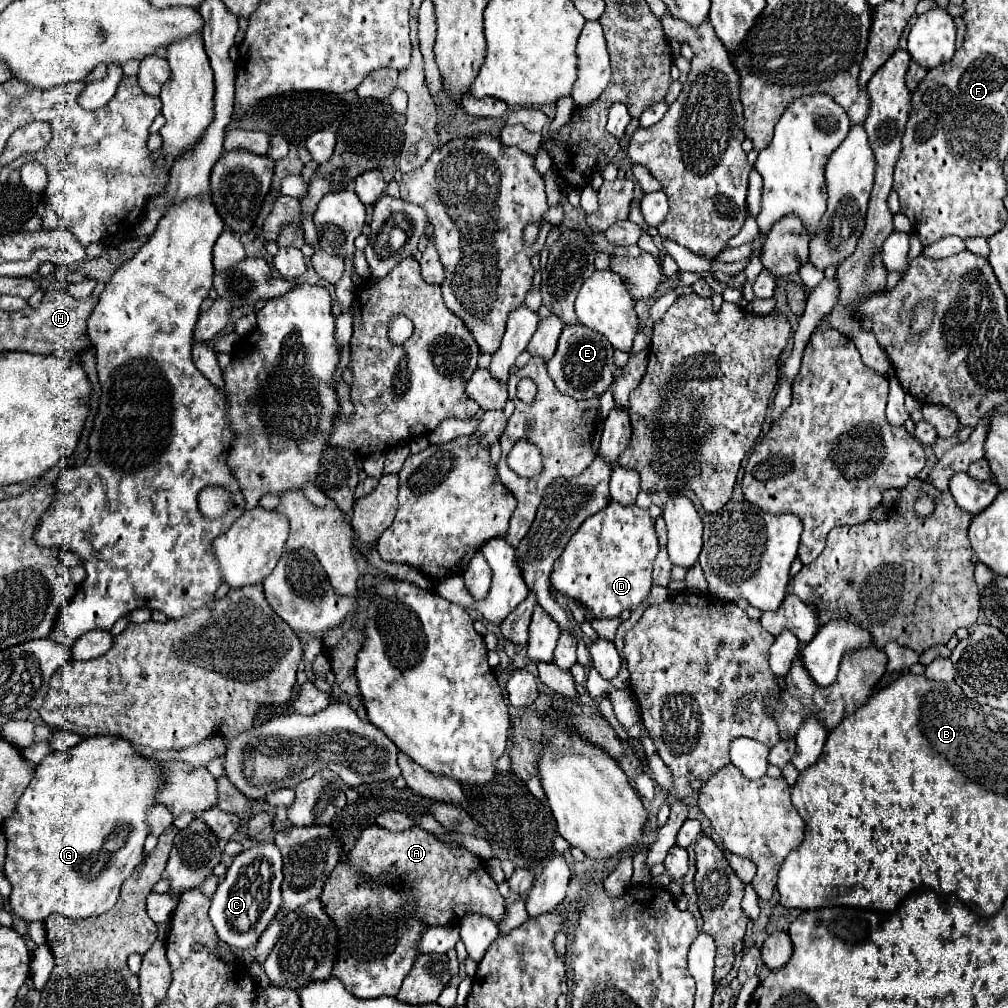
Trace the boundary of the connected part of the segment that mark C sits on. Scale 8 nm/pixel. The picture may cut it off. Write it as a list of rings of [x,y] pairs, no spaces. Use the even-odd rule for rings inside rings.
[[[272,841],[256,843],[256,847],[250,847],[234,857],[232,865],[226,871],[224,881],[218,885],[218,891],[214,893],[212,907],[210,907],[210,921],[216,927],[220,941],[237,949],[248,949],[256,945],[258,937],[272,923],[272,919],[282,903],[282,893],[280,893],[280,885],[284,880],[282,860],[280,849],[276,849],[276,845]],[[262,859],[268,859],[268,863],[270,863],[272,881],[270,881],[268,895],[264,895],[264,899],[258,899],[258,889],[262,885],[262,877],[260,877],[258,869],[260,869]],[[258,909],[260,909],[260,915],[258,915]]]

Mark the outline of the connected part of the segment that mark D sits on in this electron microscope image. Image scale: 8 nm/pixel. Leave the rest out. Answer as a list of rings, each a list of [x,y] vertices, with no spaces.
[[[610,501],[580,525],[562,555],[554,561],[552,587],[580,601],[594,617],[616,617],[624,609],[634,611],[652,587],[652,563],[658,553],[654,523],[648,511]]]

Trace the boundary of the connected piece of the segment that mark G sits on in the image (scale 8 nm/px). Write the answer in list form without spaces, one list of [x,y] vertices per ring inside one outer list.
[[[94,735],[80,741],[76,747],[68,751],[52,751],[42,759],[42,763],[36,767],[36,773],[30,781],[30,785],[24,789],[24,795],[18,799],[14,813],[2,823],[6,841],[8,841],[8,853],[6,853],[6,877],[12,883],[12,895],[10,895],[10,911],[18,915],[20,919],[32,923],[32,921],[44,921],[52,913],[62,913],[70,919],[84,919],[90,915],[102,915],[108,909],[112,909],[120,897],[122,883],[132,875],[132,871],[142,863],[144,859],[144,839],[148,835],[148,809],[156,803],[156,793],[164,787],[166,775],[164,769],[158,765],[158,761],[150,755],[144,755],[136,747],[132,747],[130,741],[118,737],[118,735]]]

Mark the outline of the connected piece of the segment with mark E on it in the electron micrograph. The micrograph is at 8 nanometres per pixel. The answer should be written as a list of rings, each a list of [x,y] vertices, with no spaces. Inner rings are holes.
[[[580,323],[576,325],[564,325],[560,339],[558,339],[558,349],[554,357],[548,361],[548,375],[554,379],[556,387],[574,397],[574,399],[588,399],[594,393],[604,393],[612,381],[614,381],[614,347],[608,343],[608,339]]]

